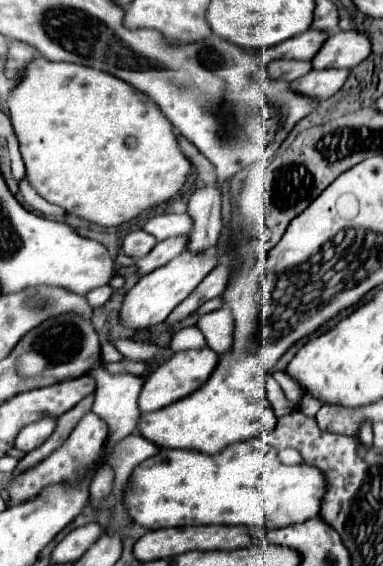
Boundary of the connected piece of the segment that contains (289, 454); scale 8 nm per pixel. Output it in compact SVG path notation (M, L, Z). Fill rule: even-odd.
M283 449L283 451L277 451L277 457L281 463L287 463L287 465L297 465L301 463L301 455L295 451L295 449Z

